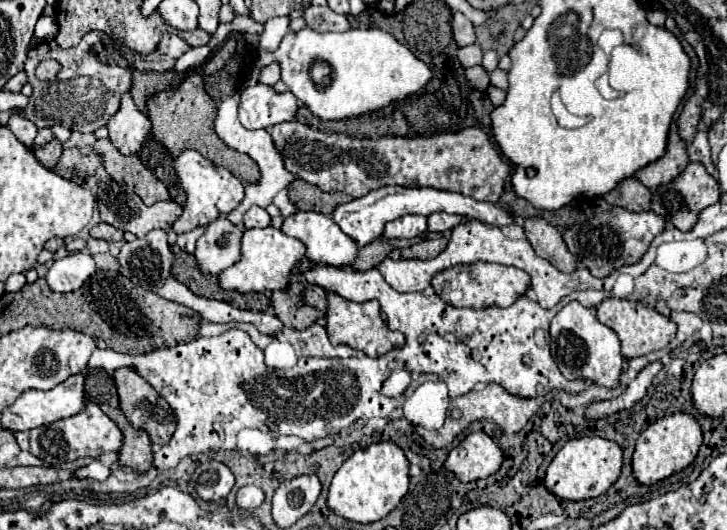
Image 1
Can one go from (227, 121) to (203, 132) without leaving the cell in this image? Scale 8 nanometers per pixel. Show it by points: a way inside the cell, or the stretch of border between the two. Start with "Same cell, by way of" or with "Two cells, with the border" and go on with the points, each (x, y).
Two cells, with the border (218, 103), (217, 117), (214, 121), (214, 129), (217, 136), (227, 146), (233, 148), (233, 150), (248, 154), (259, 166)

